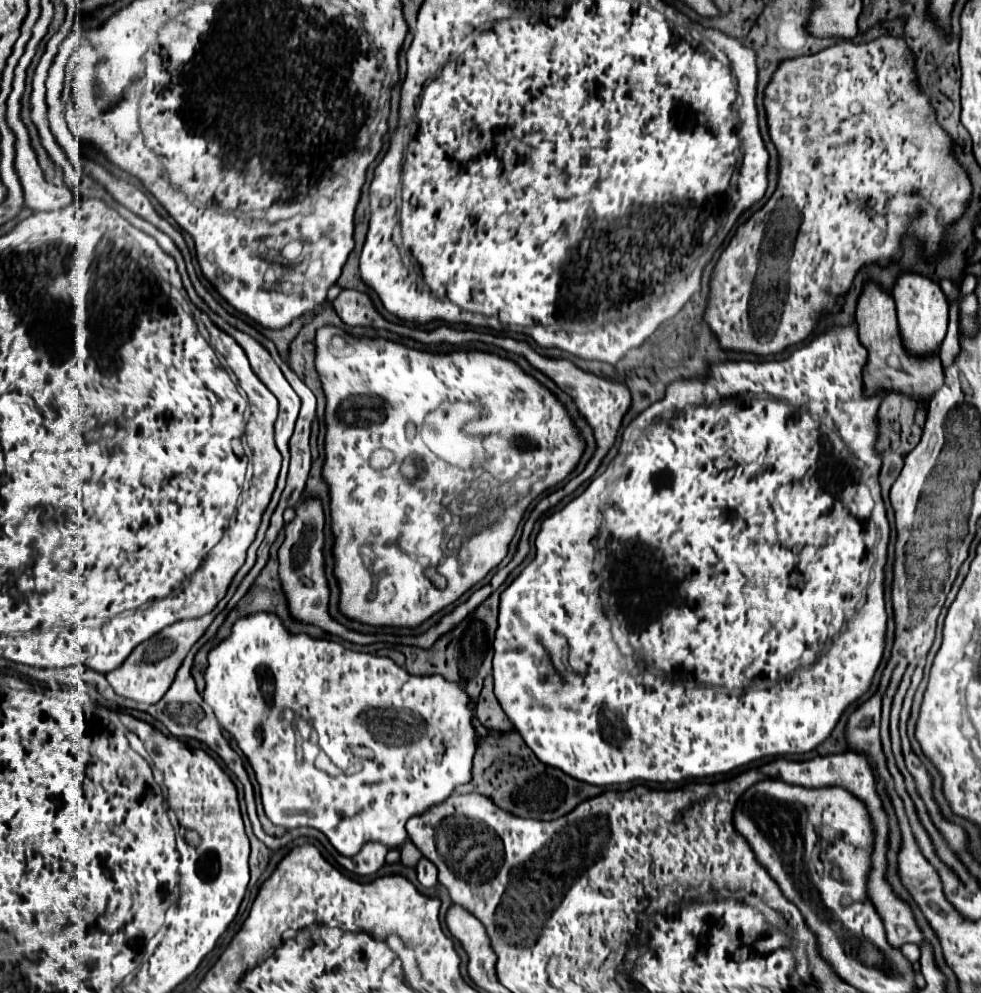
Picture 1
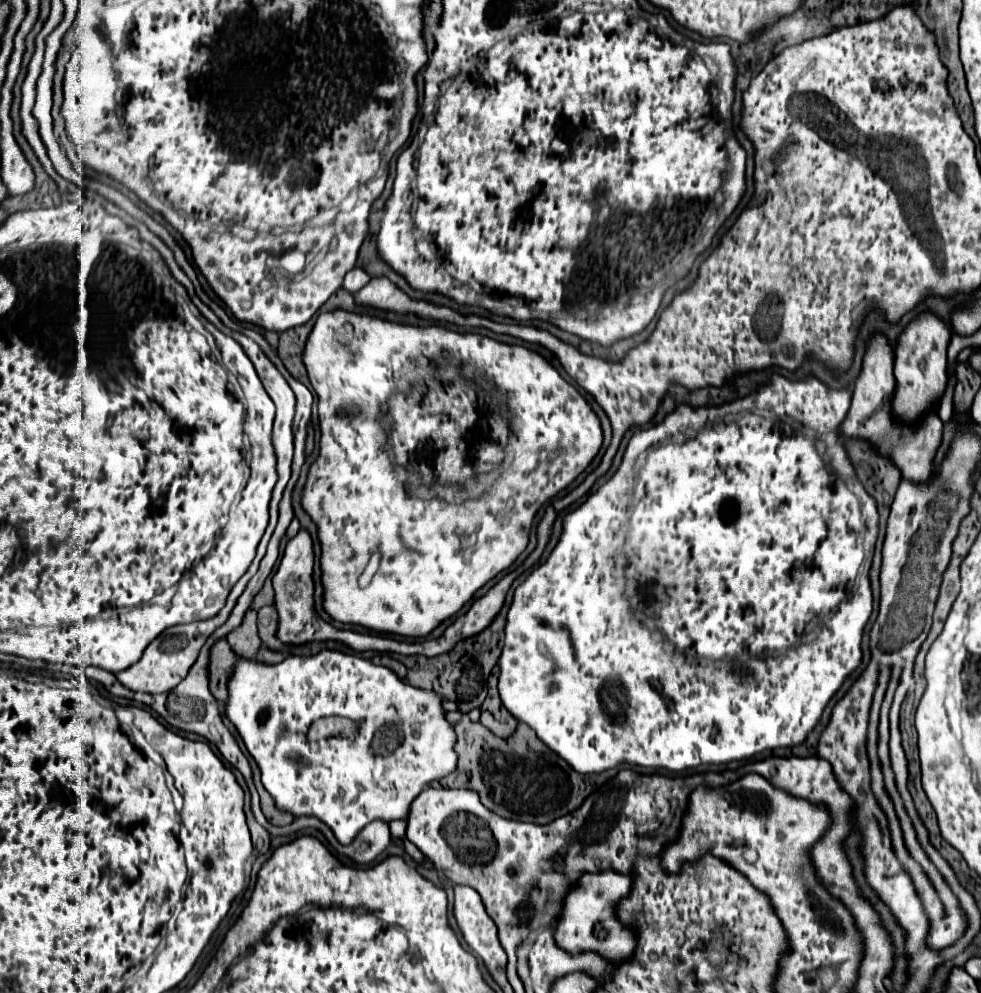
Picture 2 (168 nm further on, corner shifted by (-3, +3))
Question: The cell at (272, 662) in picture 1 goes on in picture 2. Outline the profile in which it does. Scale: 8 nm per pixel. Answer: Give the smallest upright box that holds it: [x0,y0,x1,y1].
[226,650,456,844]

